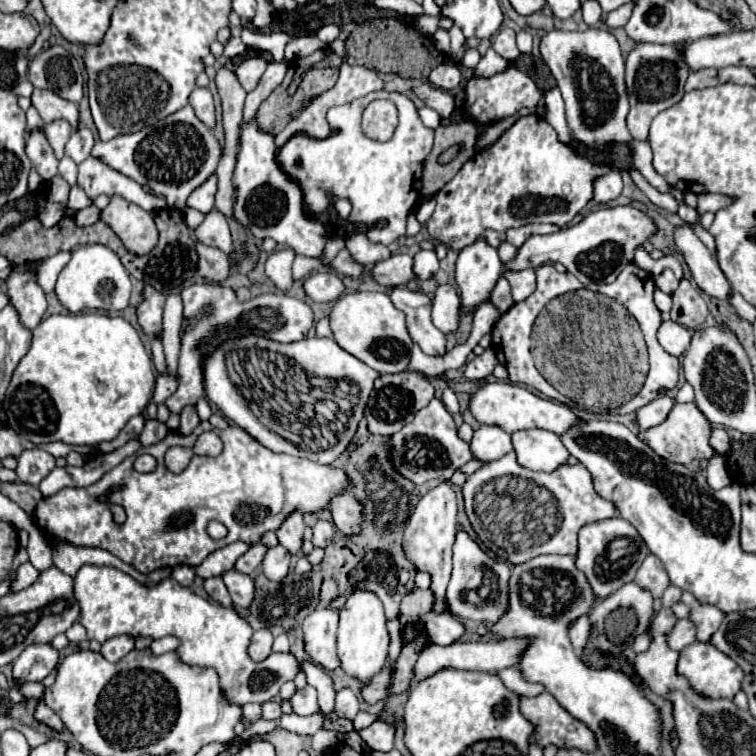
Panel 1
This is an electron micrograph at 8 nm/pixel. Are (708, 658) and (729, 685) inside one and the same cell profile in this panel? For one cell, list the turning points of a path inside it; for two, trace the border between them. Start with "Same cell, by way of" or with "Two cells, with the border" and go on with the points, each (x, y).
Same cell, by way of (715, 675)

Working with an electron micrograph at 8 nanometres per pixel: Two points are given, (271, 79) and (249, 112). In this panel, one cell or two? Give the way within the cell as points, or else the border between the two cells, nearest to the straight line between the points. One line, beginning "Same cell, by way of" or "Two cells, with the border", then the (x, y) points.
Same cell, by way of (257, 94)

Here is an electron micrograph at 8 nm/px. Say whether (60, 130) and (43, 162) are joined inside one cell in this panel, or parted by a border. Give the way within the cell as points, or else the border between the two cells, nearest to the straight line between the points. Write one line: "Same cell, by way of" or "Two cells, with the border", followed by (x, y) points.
Two cells, with the border (45, 128), (47, 139), (50, 140), (50, 144), (53, 148), (54, 154), (57, 156), (57, 159), (59, 160)

